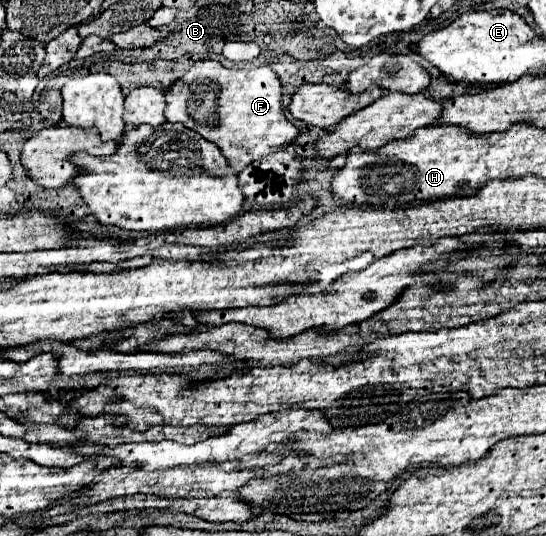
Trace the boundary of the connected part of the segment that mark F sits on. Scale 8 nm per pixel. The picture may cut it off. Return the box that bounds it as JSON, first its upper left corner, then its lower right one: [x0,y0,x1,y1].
[165,60,299,172]

